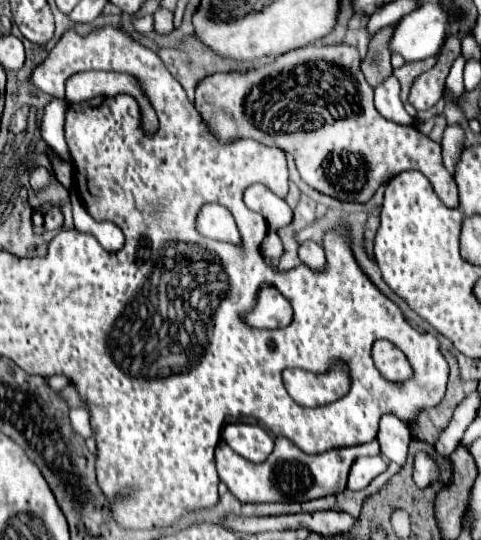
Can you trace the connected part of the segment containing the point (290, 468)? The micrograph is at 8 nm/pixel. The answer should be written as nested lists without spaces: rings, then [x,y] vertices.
[[[278,437],[274,451],[262,463],[246,461],[238,453],[234,453],[226,443],[220,443],[216,449],[216,469],[220,479],[242,503],[292,503],[334,495],[346,489],[350,473],[348,469],[352,469],[354,459],[360,455],[380,455],[380,443],[374,439],[356,447],[330,449],[322,455],[306,455],[304,451],[298,451],[298,447],[292,441]]]

